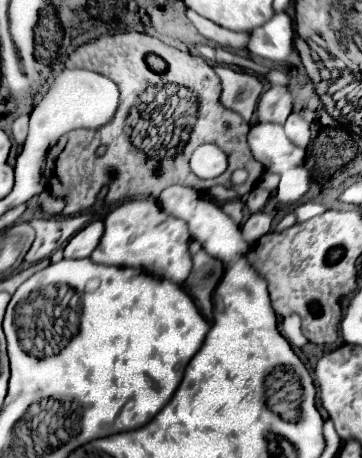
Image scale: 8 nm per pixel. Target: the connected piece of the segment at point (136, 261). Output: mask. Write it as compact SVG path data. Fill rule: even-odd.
M154 198L128 200L120 204L104 218L104 226L104 236L90 256L92 262L122 268L142 268L144 272L156 278L166 278L174 284L182 284L188 278L192 270L192 256L188 252L188 226L184 220L162 212Z

